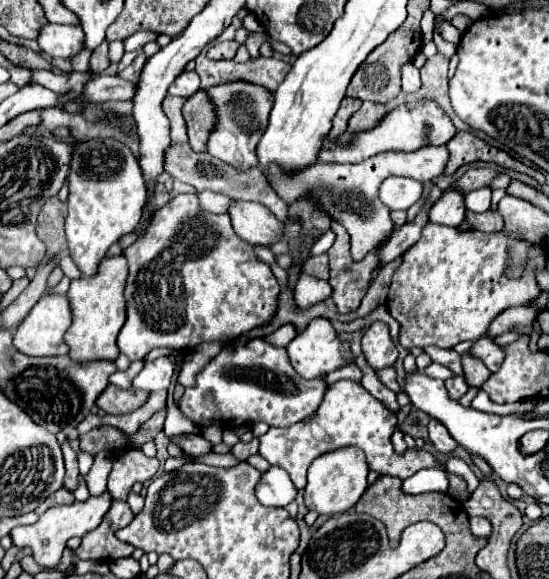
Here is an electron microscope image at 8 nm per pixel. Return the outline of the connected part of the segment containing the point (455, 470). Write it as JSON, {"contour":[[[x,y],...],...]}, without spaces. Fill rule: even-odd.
{"contour":[[[449,457],[449,459],[445,461],[445,467],[447,467],[447,473],[459,475],[459,477],[467,483],[467,493],[473,493],[475,487],[479,485],[477,477],[473,475],[471,467],[469,467],[465,461],[461,461],[461,459],[457,459],[457,457]]]}

